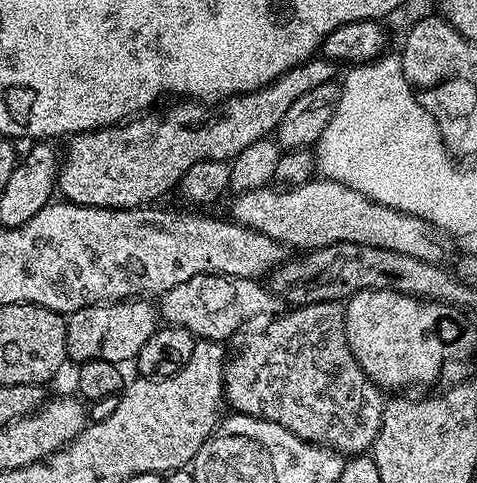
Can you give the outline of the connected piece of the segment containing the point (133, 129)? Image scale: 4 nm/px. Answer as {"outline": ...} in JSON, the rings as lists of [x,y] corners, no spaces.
{"outline":[[[312,58],[299,64],[293,70],[281,74],[272,82],[256,92],[246,92],[240,96],[228,96],[227,99],[208,106],[190,98],[182,102],[171,102],[160,116],[140,114],[122,124],[113,124],[109,128],[99,128],[96,132],[81,132],[70,137],[67,156],[62,157],[59,165],[58,191],[63,192],[62,199],[83,208],[141,208],[154,205],[167,191],[178,189],[179,180],[189,170],[189,166],[197,166],[197,162],[206,160],[235,159],[245,146],[253,146],[253,142],[268,139],[282,116],[301,98],[301,94],[309,94],[313,86],[325,86],[332,83],[336,65],[326,58]]]}

